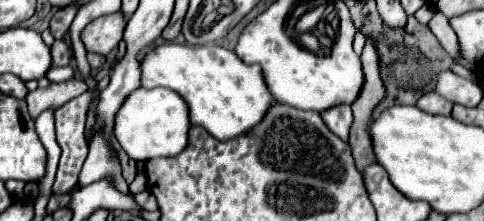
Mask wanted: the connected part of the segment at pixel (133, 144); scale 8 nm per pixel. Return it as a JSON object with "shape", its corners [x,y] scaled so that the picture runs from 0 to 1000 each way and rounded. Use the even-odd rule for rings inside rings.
{"shape":[[[289,398],[285,416],[269,425],[252,498],[244,498],[236,552],[236,615],[273,724],[298,733],[322,706],[339,715],[368,706],[384,670],[393,570],[397,570],[393,498],[376,452],[376,434],[368,434],[347,398],[318,398],[318,407]]]}

